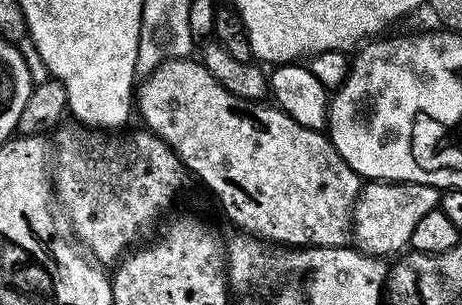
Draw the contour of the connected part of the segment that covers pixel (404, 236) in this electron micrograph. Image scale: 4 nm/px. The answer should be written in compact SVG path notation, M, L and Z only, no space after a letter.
M367 182L354 202L353 246L364 255L397 256L410 247L412 233L424 215L439 210L439 207L440 191L432 185Z

